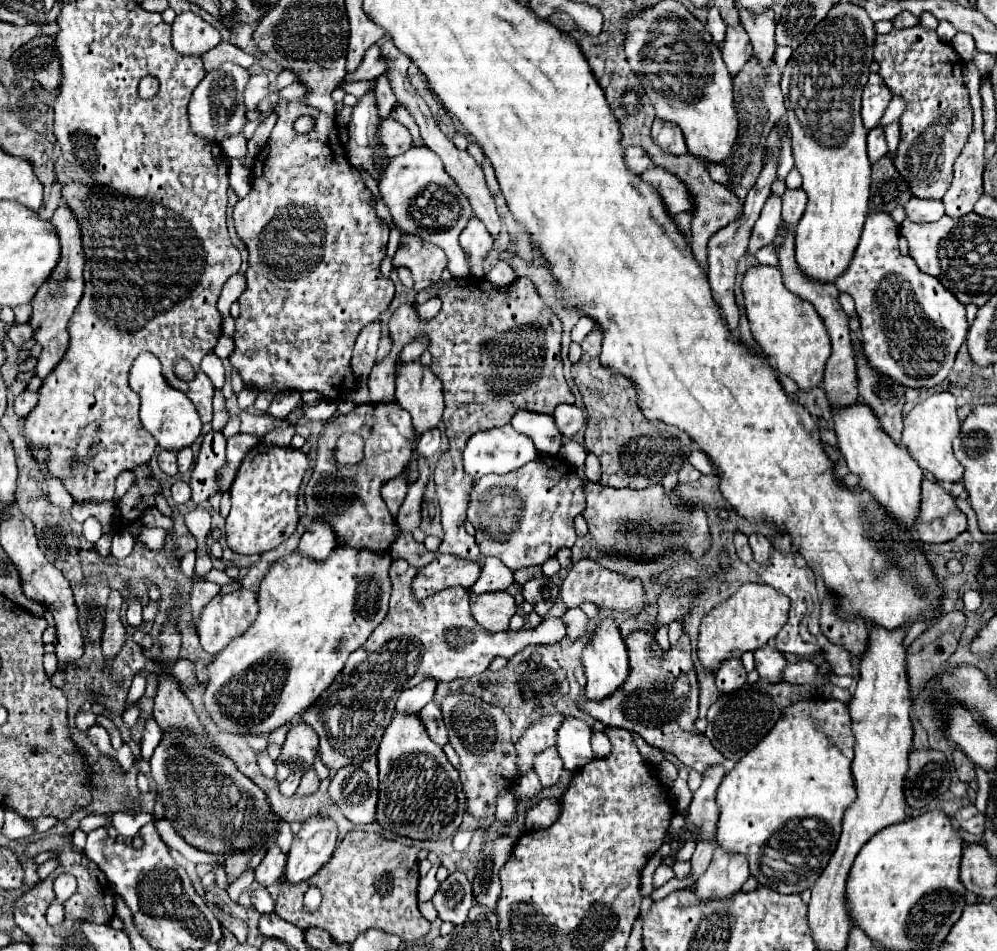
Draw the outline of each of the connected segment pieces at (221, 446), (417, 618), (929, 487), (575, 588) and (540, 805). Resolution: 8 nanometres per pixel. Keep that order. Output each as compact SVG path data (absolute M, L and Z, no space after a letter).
M207 433L203 437L201 453L197 459L197 465L191 473L191 501L197 505L203 505L213 493L217 485L217 473L225 465L225 443L227 439L223 433Z
M397 559L391 565L391 581L393 593L389 603L389 613L381 621L381 625L371 633L363 647L359 647L351 659L345 663L341 675L337 675L335 683L321 693L315 707L309 707L309 723L325 723L325 733L331 733L331 769L339 771L345 765L357 765L365 759L377 755L381 737L391 723L395 703L399 693L409 687L415 687L427 677L435 677L437 681L453 681L453 679L467 679L471 675L483 673L489 669L495 657L513 657L517 651L529 645L551 645L565 637L565 623L561 619L547 619L537 629L521 629L521 631L503 631L503 633L489 633L477 625L469 611L469 593L463 587L451 587L431 595L429 599L415 599L411 593L411 581L417 577L419 569L409 565L405 559Z
M937 481L921 483L921 515L917 515L917 533L923 543L945 543L967 529L967 517L957 507L955 497Z
M581 559L573 563L573 567L569 569L569 575L563 579L563 585L561 585L561 599L567 607L579 607L583 601L593 601L597 607L615 609L621 613L631 613L645 605L645 593L637 579L625 579L613 571L603 569L599 563L591 559Z
M539 799L525 813L527 829L545 829L559 817L559 801L555 799Z

